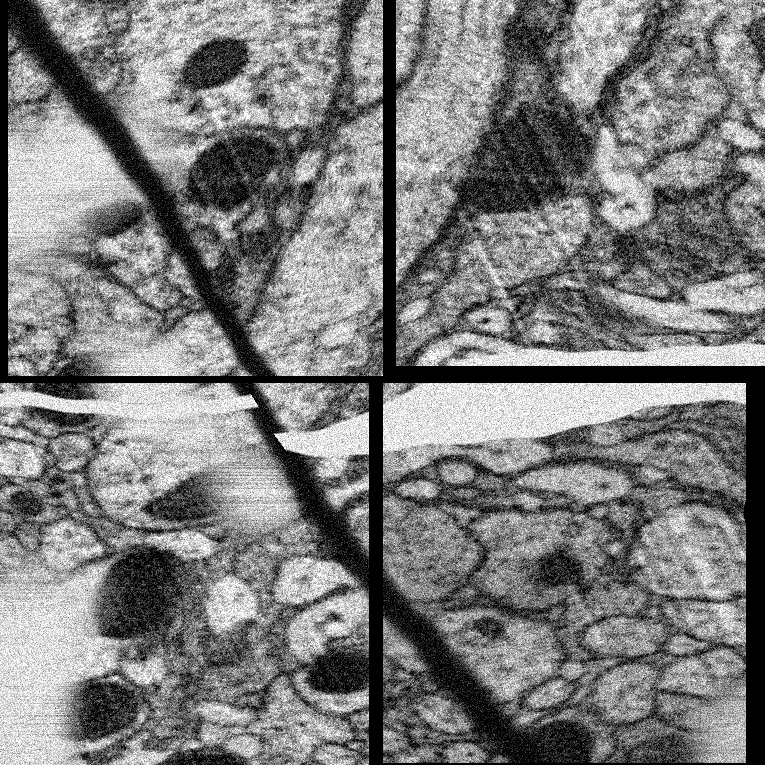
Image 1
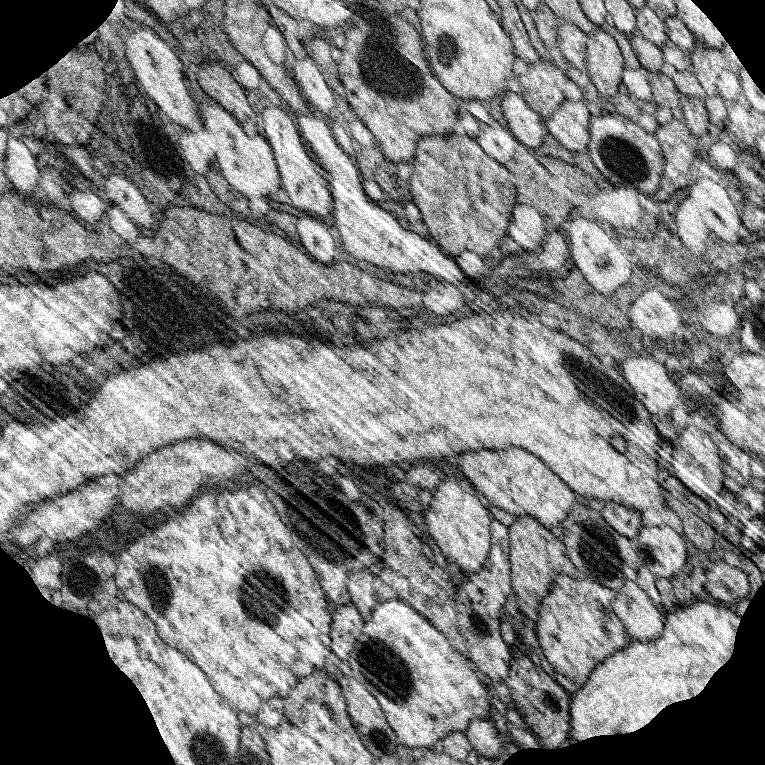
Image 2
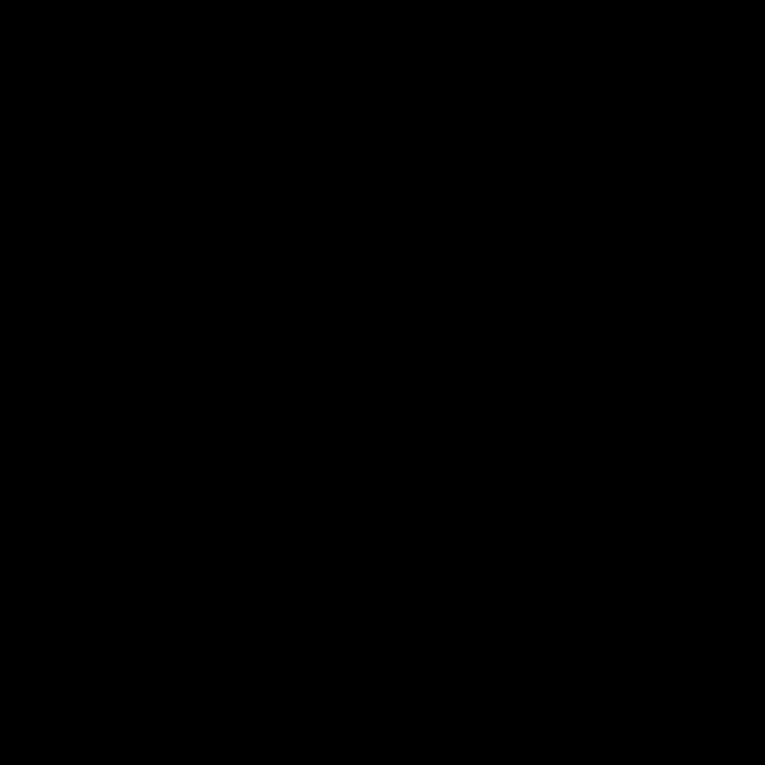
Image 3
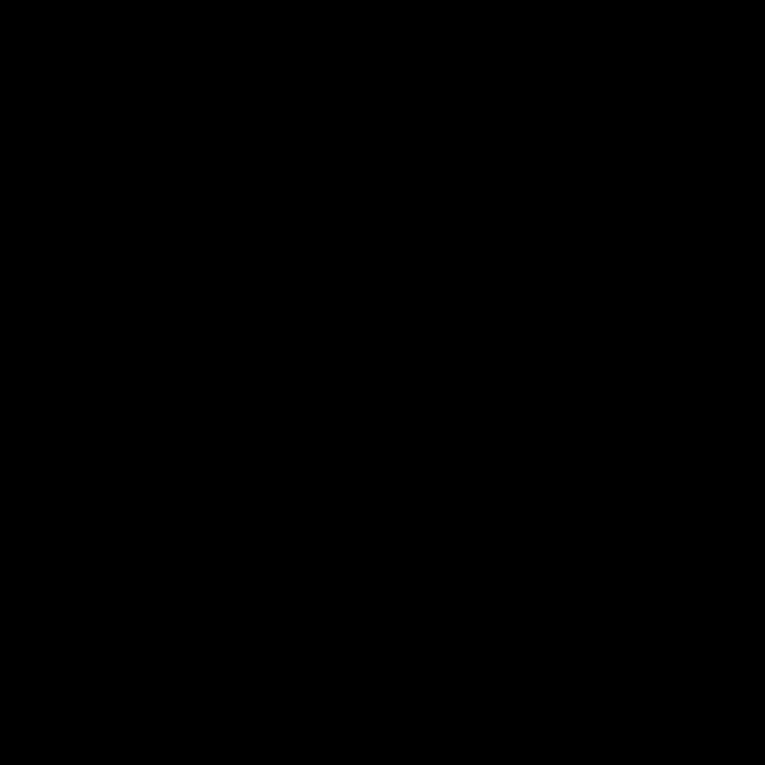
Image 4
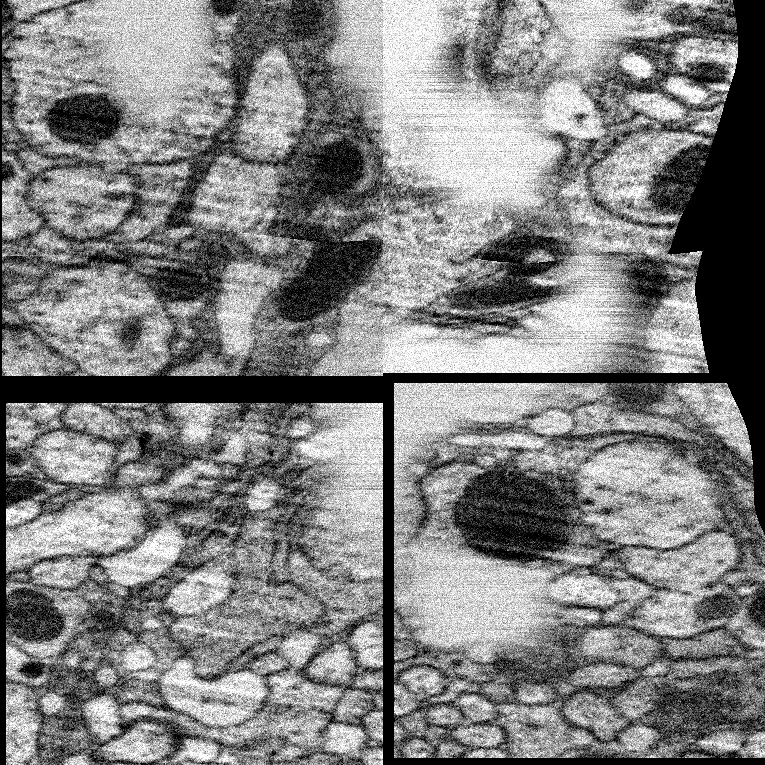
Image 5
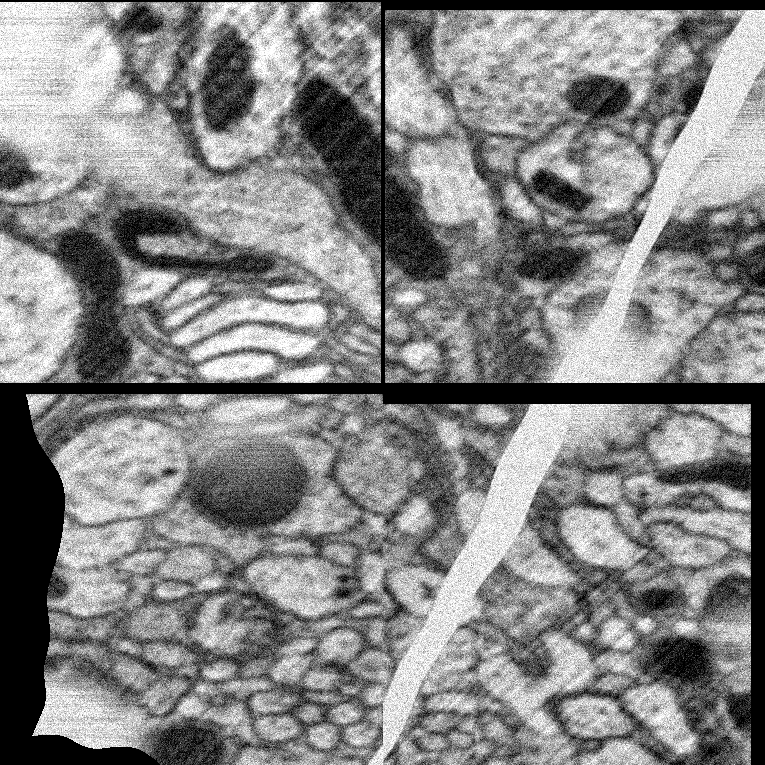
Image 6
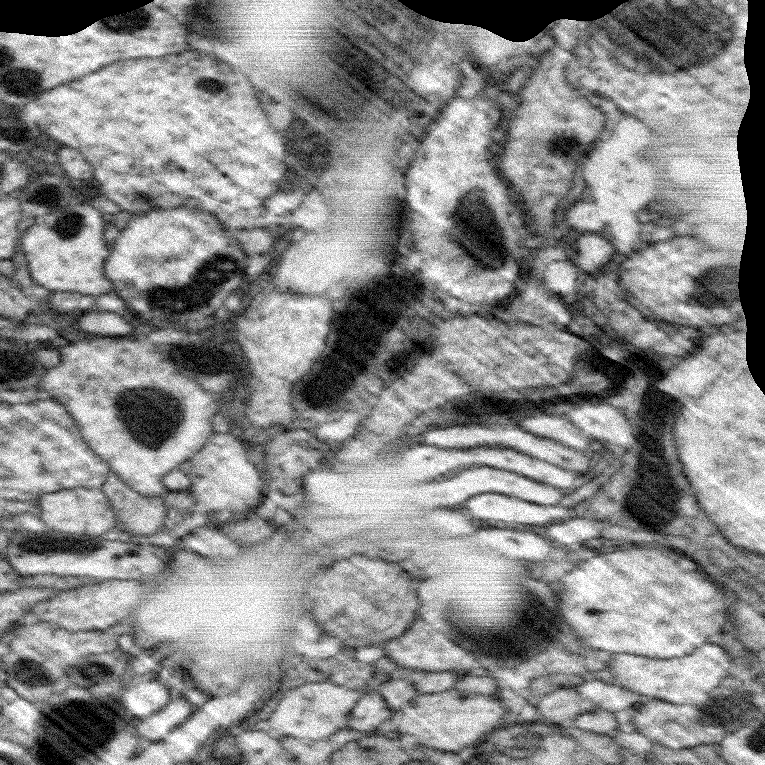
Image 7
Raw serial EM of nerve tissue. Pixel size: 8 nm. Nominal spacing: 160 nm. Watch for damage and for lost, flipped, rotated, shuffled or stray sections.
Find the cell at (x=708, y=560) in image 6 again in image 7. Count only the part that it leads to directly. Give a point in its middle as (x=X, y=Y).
(x=91, y=607)

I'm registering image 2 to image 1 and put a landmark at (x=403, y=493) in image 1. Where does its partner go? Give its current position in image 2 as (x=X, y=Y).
(x=421, y=223)

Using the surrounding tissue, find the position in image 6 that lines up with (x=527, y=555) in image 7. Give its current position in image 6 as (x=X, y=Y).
(x=232, y=421)

